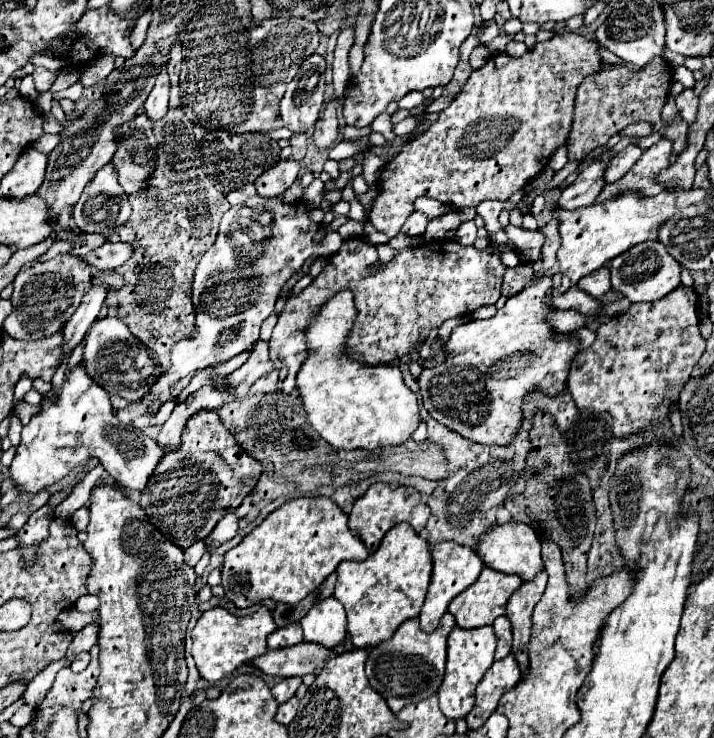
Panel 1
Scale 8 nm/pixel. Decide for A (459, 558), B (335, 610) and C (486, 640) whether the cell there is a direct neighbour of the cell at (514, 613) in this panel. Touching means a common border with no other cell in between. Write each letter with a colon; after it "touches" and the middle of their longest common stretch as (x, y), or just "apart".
A: apart
B: apart
C: apart

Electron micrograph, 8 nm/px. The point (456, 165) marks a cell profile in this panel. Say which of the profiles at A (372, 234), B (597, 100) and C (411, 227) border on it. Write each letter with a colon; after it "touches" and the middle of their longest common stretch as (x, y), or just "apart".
A: touches (378, 229)
B: touches (575, 100)
C: touches (406, 220)

